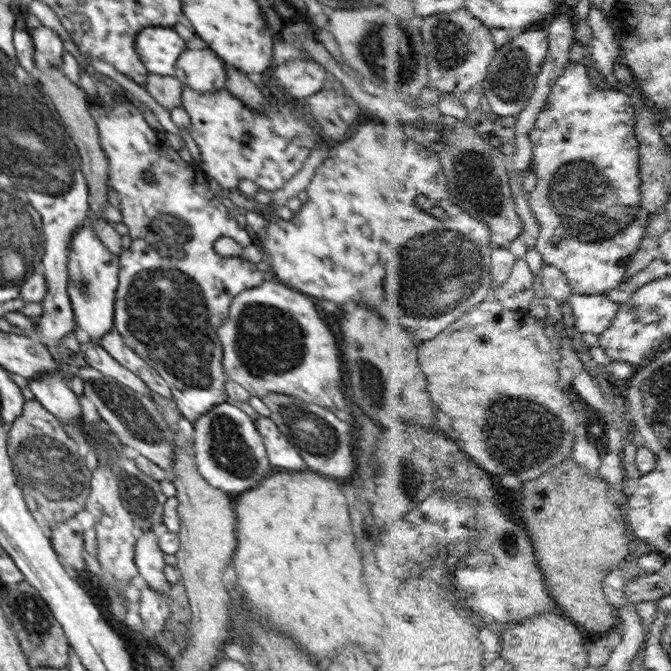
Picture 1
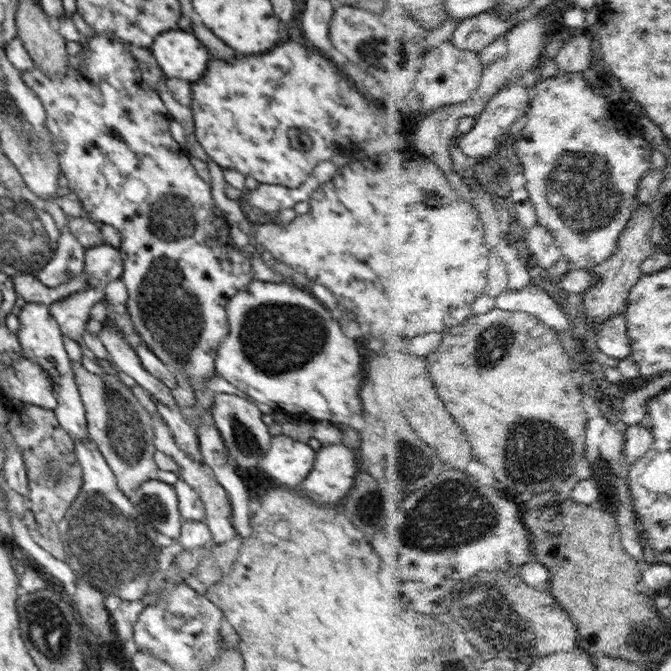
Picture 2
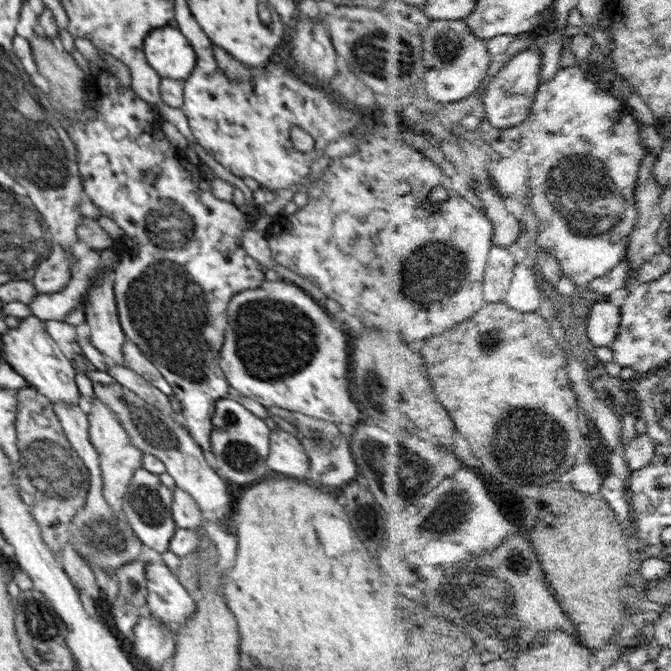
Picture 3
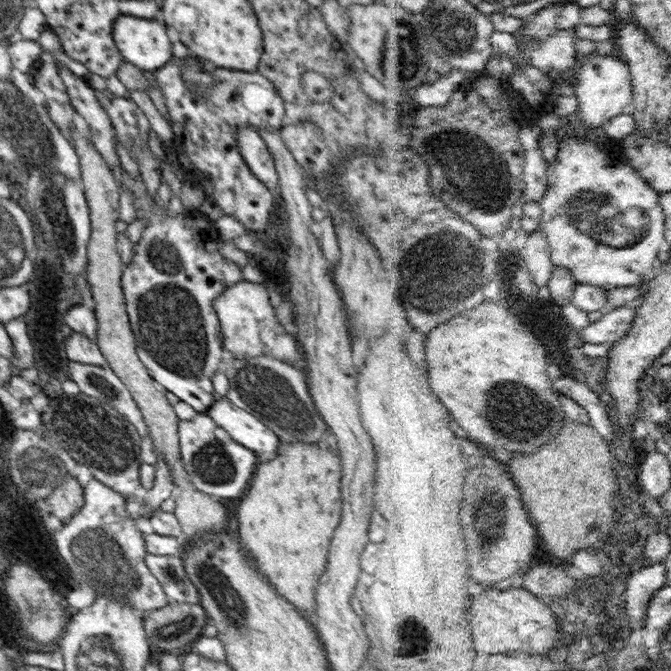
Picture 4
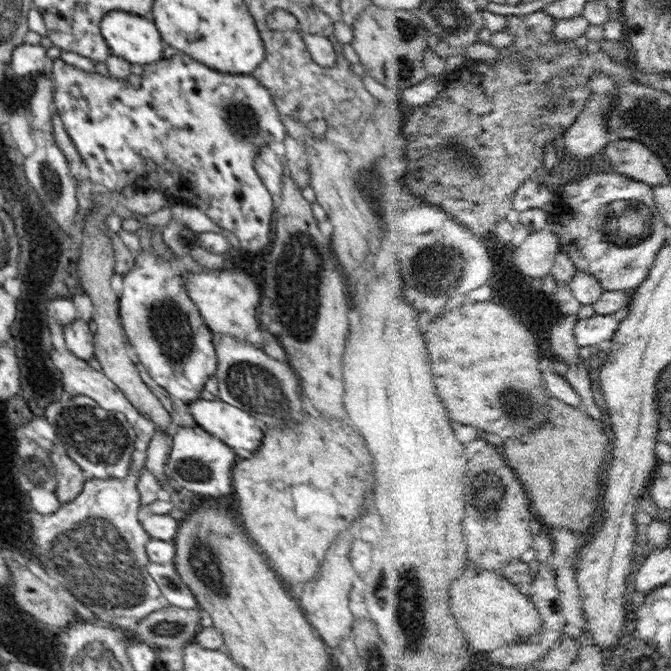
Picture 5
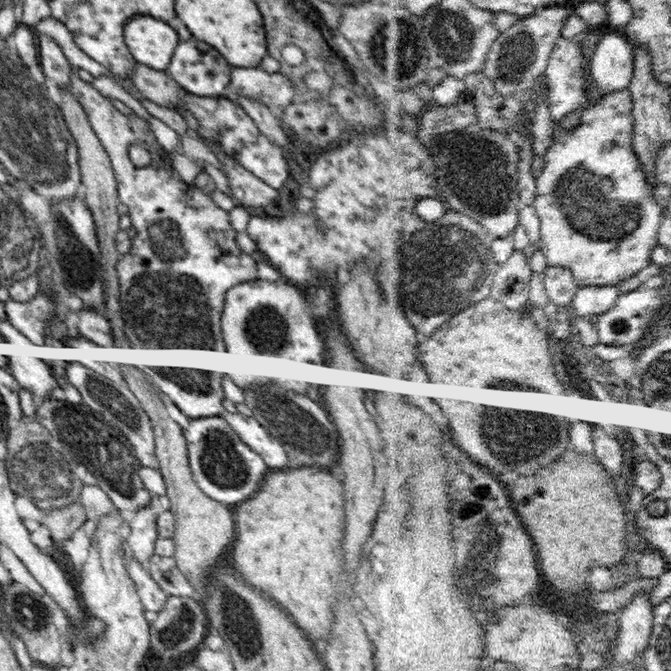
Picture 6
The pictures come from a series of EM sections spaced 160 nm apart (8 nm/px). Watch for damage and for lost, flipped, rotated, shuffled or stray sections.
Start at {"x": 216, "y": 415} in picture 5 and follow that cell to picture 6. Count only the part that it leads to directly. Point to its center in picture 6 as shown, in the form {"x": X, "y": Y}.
{"x": 252, "y": 434}

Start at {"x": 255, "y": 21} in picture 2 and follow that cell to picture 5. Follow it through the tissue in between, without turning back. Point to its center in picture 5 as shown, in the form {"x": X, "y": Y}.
{"x": 195, "y": 14}

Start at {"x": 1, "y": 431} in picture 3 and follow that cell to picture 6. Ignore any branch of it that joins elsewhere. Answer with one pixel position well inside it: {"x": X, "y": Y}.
{"x": 10, "y": 390}

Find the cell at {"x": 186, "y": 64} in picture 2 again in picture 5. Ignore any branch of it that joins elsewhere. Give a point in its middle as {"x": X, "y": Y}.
{"x": 131, "y": 37}

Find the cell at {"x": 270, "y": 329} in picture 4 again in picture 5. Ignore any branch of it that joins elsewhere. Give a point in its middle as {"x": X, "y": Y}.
{"x": 228, "y": 300}

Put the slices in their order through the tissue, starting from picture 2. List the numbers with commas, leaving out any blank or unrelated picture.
2, 3, 1, 6, 4, 5

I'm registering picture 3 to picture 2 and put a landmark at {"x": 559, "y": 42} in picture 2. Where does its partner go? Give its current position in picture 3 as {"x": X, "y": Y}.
{"x": 559, "y": 42}

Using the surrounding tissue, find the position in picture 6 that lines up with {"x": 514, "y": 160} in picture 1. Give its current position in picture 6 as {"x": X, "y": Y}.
{"x": 515, "y": 155}

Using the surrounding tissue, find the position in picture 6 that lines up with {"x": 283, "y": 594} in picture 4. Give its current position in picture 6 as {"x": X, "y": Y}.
{"x": 283, "y": 597}

